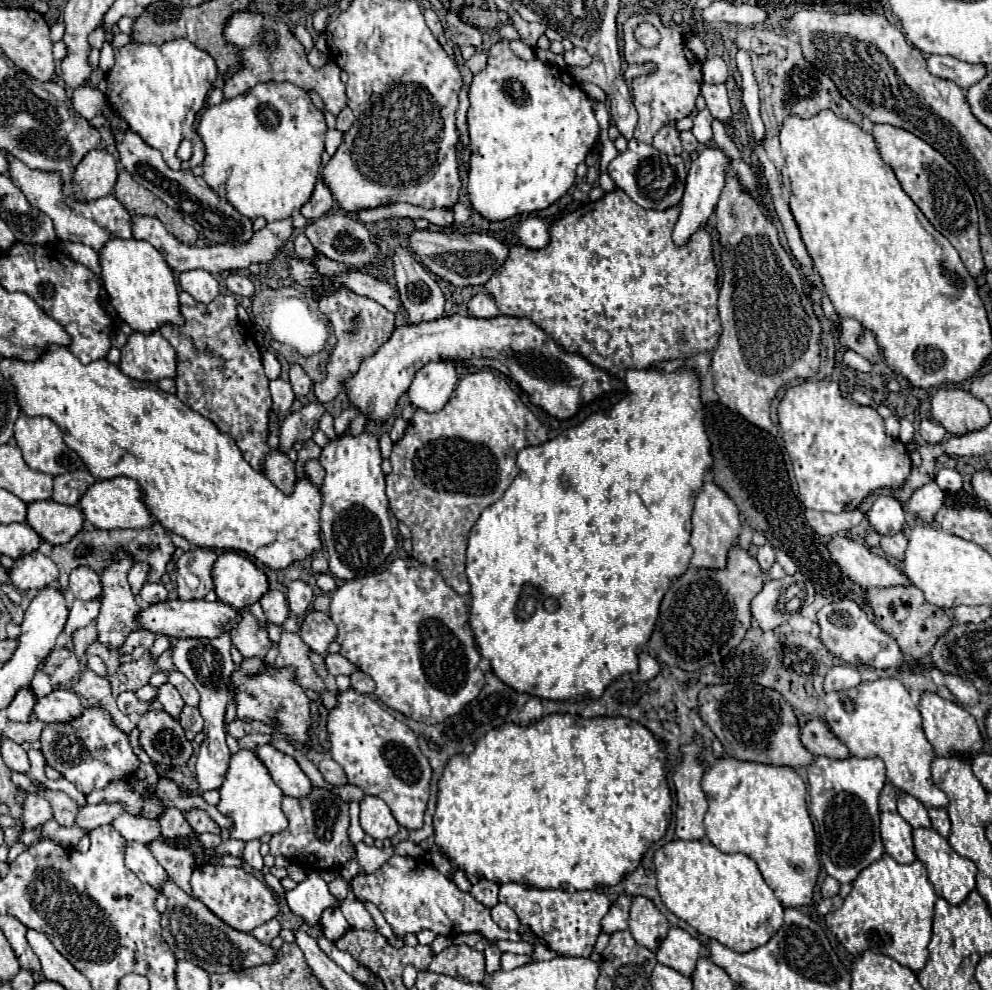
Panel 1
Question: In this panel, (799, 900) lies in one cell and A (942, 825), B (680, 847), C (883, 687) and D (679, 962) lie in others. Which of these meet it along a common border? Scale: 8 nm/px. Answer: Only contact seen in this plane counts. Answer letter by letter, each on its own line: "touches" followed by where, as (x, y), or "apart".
A: apart
B: touches (755, 863)
C: apart
D: apart

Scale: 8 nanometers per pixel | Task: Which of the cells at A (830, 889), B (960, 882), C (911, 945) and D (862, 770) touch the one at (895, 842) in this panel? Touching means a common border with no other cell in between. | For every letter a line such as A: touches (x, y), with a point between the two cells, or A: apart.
A: apart
B: touches (913, 844)
C: touches (898, 861)
D: touches (880, 833)

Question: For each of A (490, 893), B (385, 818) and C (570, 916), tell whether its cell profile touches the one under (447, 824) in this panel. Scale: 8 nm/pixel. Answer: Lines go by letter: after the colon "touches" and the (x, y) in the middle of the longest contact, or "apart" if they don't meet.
A: touches (486, 879)
B: apart
C: touches (550, 888)

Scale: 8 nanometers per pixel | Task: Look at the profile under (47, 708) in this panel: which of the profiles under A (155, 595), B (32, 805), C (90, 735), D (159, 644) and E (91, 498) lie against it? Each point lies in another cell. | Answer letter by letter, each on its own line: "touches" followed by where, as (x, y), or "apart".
A: apart
B: apart
C: touches (69, 720)
D: apart
E: apart

